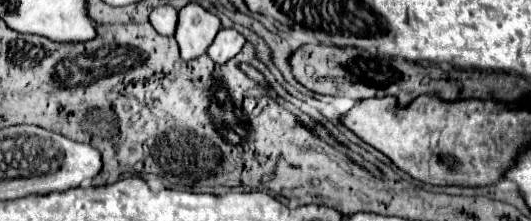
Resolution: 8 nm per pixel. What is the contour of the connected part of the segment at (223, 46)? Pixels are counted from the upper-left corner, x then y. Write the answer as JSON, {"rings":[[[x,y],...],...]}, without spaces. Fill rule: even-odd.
{"rings":[[[229,28],[229,30],[219,30],[219,34],[215,36],[213,44],[207,50],[207,56],[215,62],[215,64],[225,64],[229,62],[233,56],[237,56],[241,52],[241,48],[245,46],[245,38]]]}

